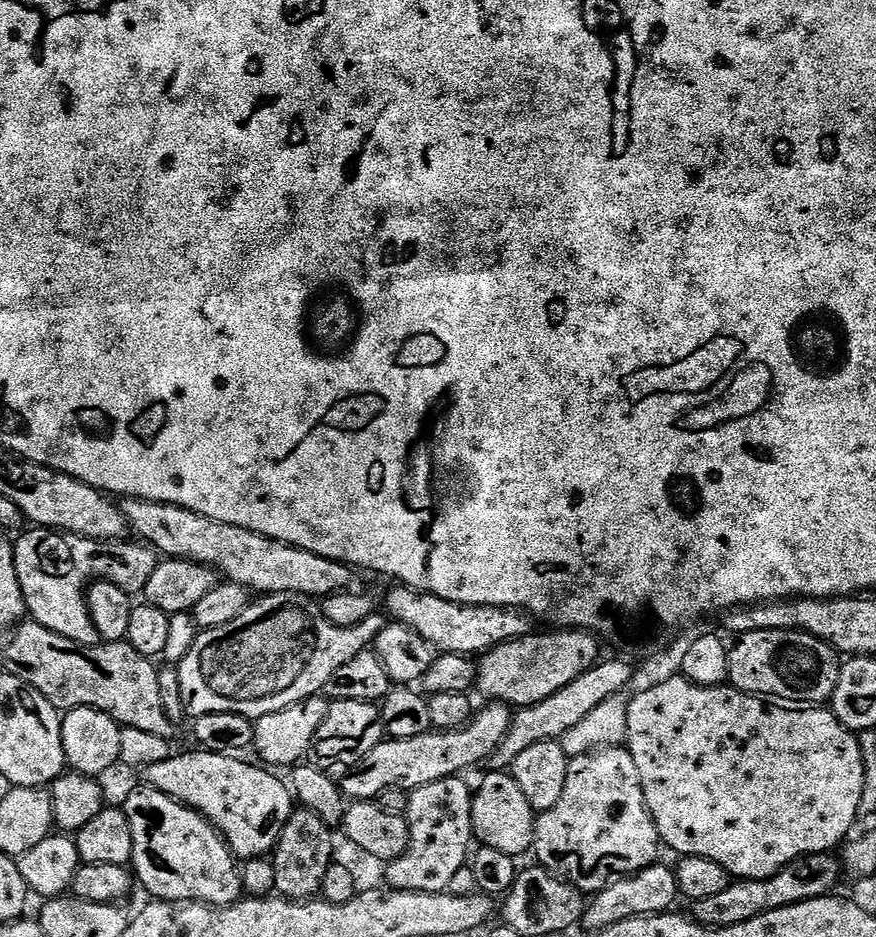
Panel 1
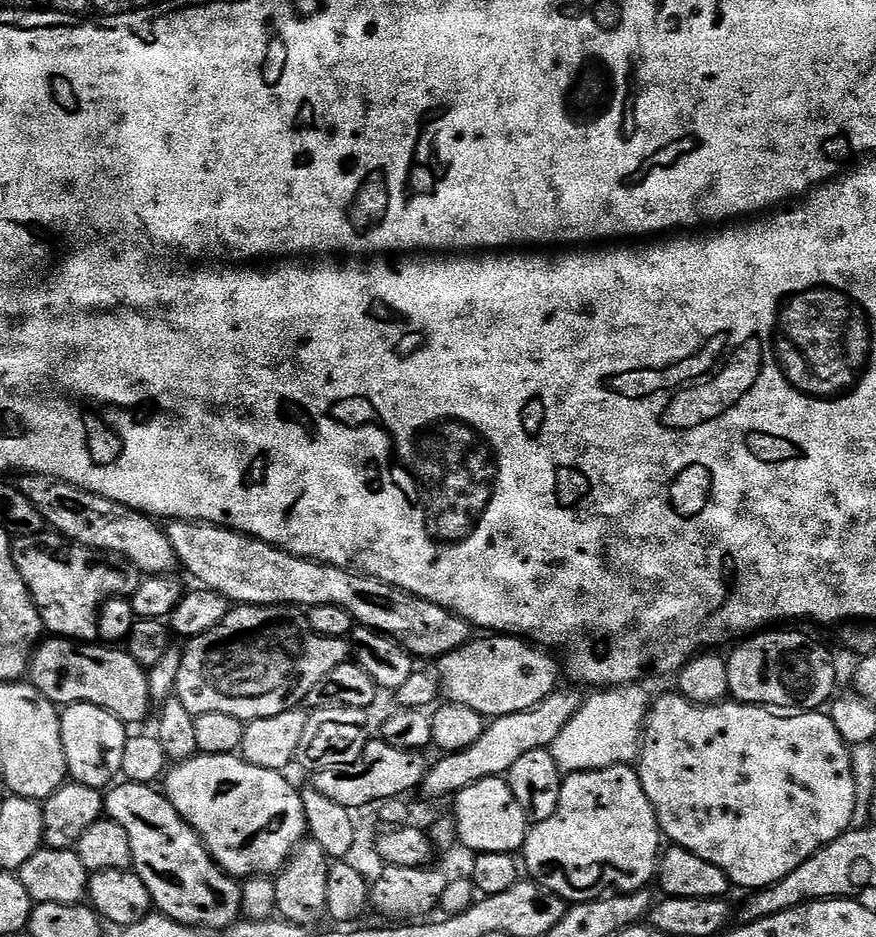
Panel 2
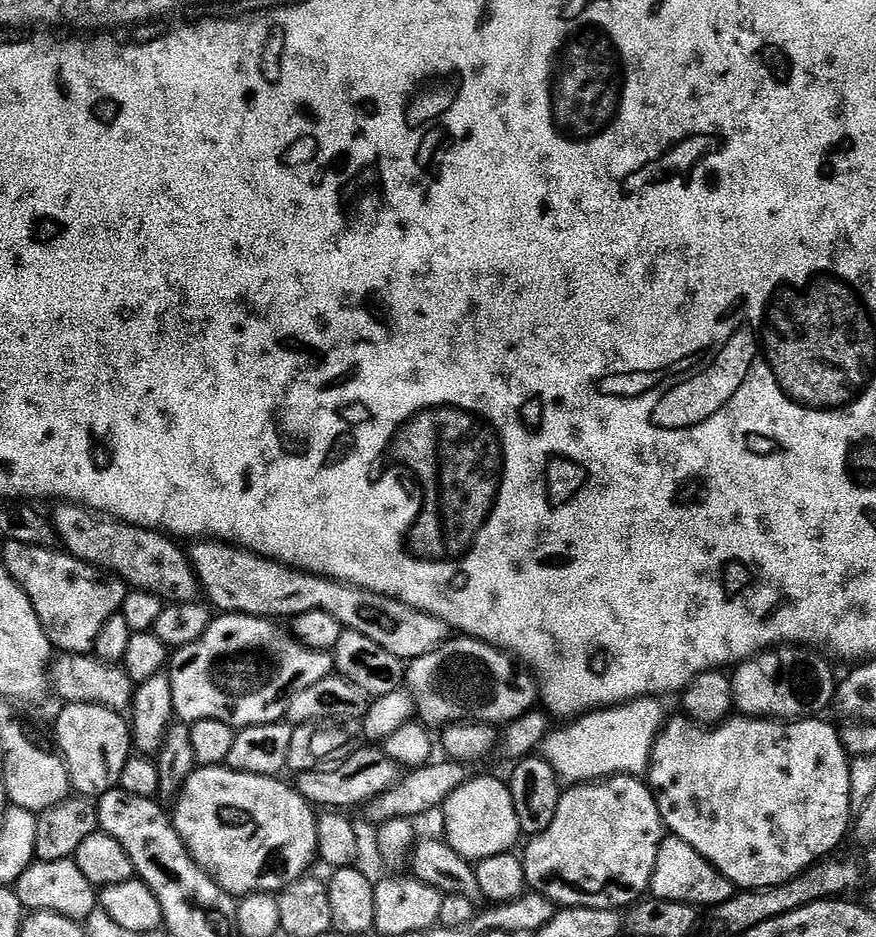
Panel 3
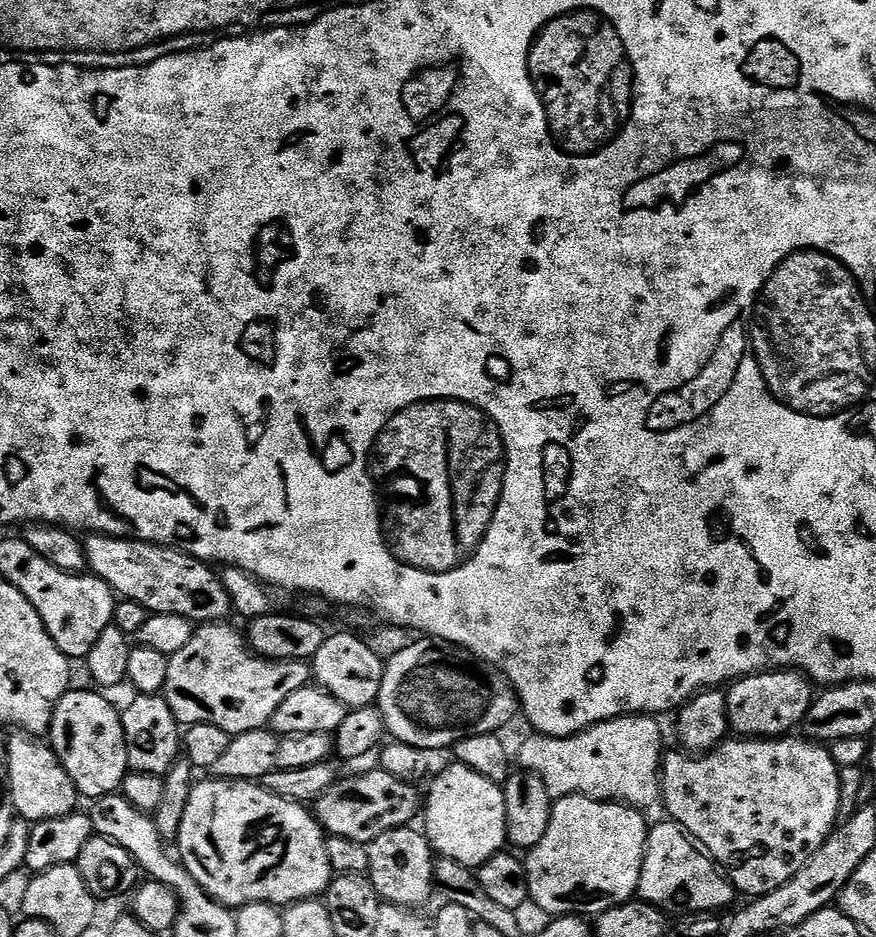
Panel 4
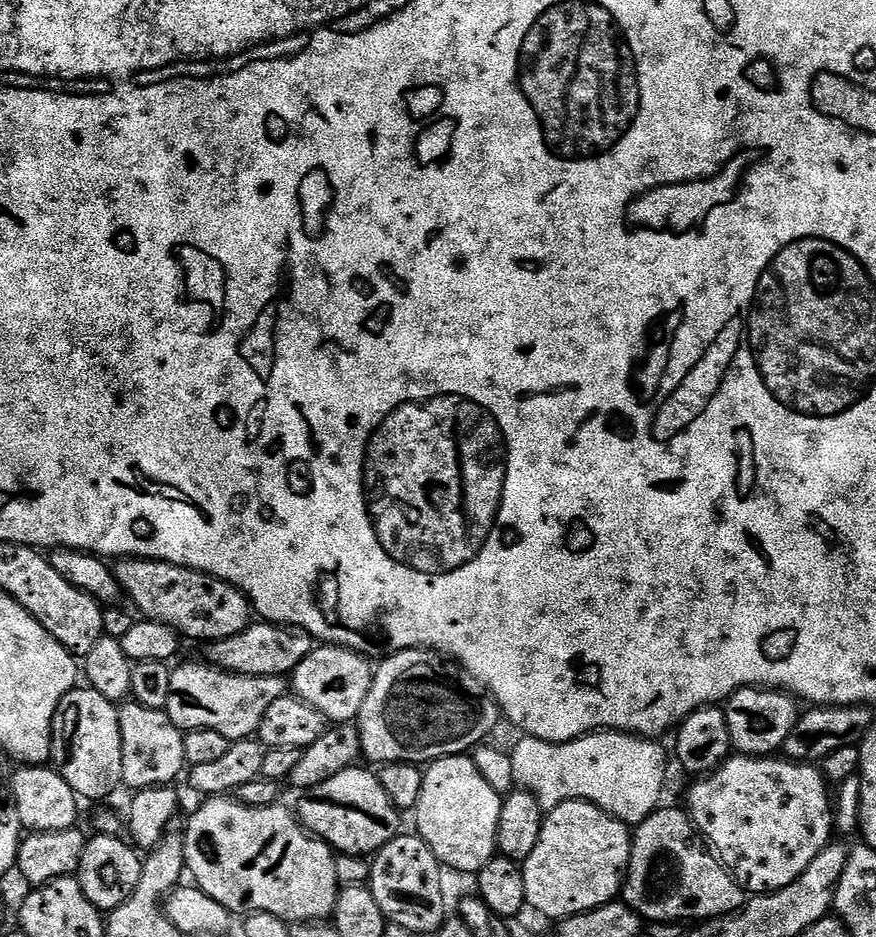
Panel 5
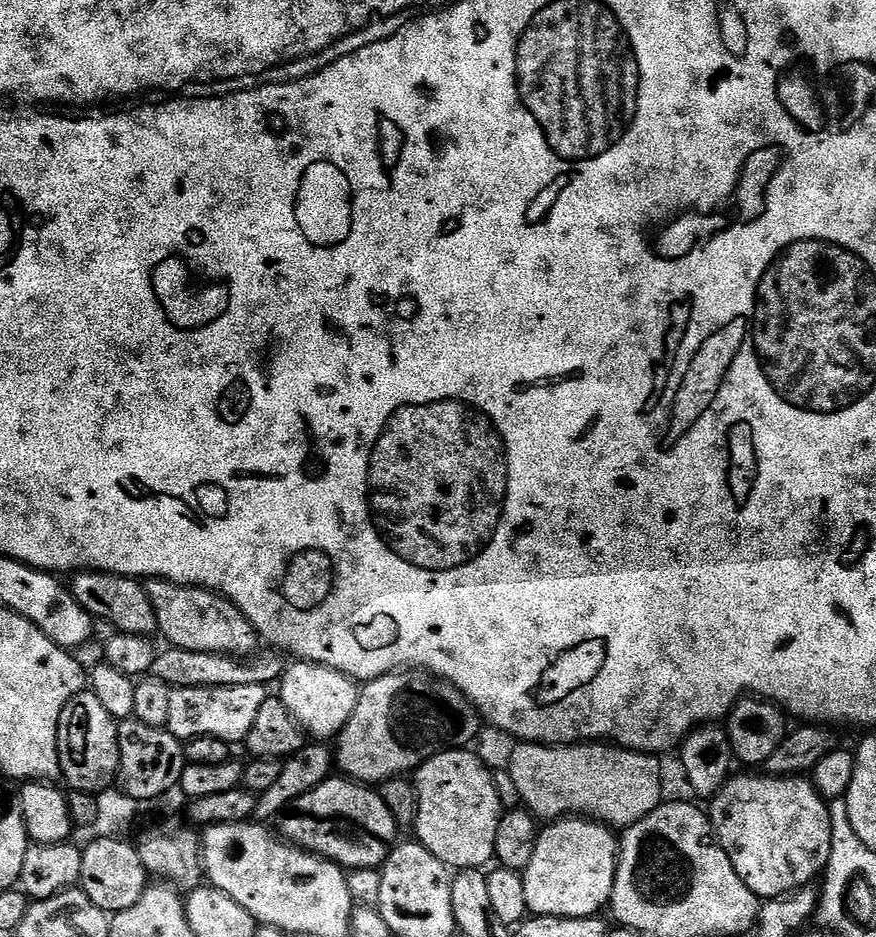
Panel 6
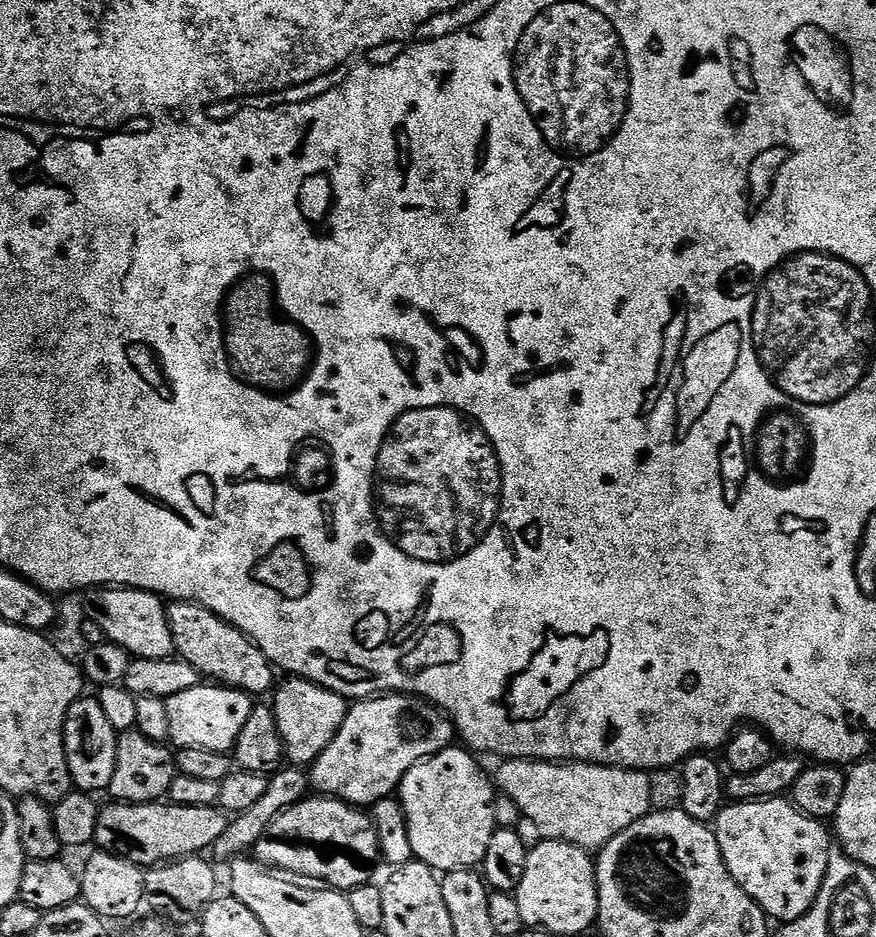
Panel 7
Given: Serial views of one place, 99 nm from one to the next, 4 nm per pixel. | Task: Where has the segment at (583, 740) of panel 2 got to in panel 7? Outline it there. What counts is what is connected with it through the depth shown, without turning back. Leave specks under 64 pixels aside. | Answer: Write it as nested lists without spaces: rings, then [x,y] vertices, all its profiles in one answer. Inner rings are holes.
[[[505,759],[503,764],[494,773],[495,783],[498,785],[499,791],[503,795],[508,796],[517,804],[521,817],[525,821],[529,820],[534,827],[541,833],[539,834],[545,840],[565,840],[571,844],[576,844],[580,848],[589,850],[599,850],[608,844],[618,834],[622,834],[622,830],[626,830],[630,826],[634,826],[634,822],[638,822],[649,812],[653,811],[651,802],[651,782],[652,776],[647,772],[636,772],[633,768],[611,768],[605,764],[581,764],[579,762],[549,762],[547,760],[514,760]]]

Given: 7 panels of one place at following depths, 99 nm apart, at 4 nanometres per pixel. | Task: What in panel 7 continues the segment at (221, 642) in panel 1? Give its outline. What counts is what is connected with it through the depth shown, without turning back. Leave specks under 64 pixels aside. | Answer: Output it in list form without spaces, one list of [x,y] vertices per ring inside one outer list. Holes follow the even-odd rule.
[[[201,686],[182,690],[182,694],[174,694],[165,700],[166,719],[170,721],[168,740],[173,749],[197,748],[227,753],[235,749],[238,734],[242,734],[242,726],[246,726],[246,718],[252,713],[253,697],[236,688],[208,687],[212,688]]]

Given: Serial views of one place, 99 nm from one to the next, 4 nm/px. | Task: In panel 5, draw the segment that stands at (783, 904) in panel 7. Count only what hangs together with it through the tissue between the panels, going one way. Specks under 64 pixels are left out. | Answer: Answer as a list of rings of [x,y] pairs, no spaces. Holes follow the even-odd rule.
[[[736,754],[726,759],[714,772],[695,782],[697,784],[686,792],[686,811],[697,833],[731,872],[732,879],[749,893],[776,892],[782,886],[790,886],[790,882],[794,882],[833,839],[834,804],[830,796],[828,800],[830,788],[819,767],[798,764],[787,758]]]

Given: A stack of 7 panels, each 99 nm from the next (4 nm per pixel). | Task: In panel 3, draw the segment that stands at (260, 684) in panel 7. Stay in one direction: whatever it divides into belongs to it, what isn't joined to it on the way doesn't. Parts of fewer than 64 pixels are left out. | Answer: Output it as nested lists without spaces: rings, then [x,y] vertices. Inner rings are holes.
[[[64,502],[57,508],[60,509],[54,515],[56,534],[71,555],[120,577],[129,589],[149,592],[168,604],[197,603],[202,592],[200,580],[192,569],[189,553],[185,549],[183,552],[173,537],[150,528],[136,528],[115,518],[101,518],[79,504]]]

